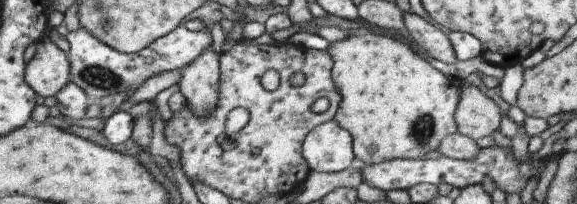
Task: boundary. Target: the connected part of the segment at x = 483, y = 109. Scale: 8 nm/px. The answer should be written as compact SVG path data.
M464 81L458 84L460 90L453 112L456 131L472 140L491 134L499 126L501 110L477 87Z

